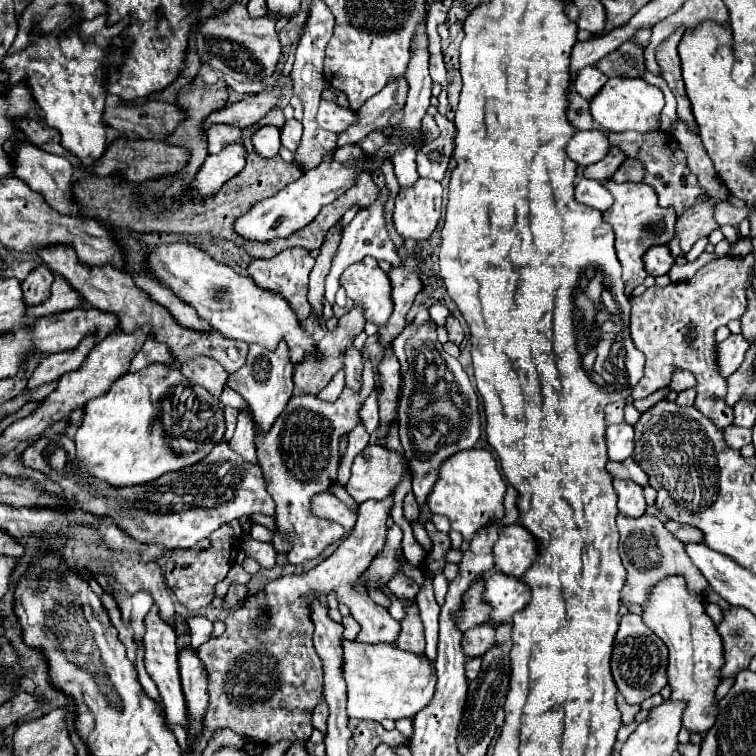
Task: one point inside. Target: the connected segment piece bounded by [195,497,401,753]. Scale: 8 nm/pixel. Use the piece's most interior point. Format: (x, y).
(264, 682)

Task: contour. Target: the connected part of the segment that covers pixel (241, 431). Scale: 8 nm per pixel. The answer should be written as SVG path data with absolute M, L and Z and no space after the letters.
M247 409L239 411L235 435L229 441L229 447L239 451L239 455L243 455L243 459L247 459L249 463L257 461L257 455L255 455L255 425L253 425Z

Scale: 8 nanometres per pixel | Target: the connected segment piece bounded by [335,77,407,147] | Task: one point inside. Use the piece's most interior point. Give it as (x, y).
(375, 113)

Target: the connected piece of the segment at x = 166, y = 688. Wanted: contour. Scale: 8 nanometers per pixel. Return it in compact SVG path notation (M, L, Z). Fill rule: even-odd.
M153 605L151 611L145 615L145 627L147 633L143 637L143 645L145 645L145 669L149 673L149 677L155 681L161 697L163 697L163 705L165 705L165 717L169 723L179 723L181 727L187 729L187 707L185 707L185 697L183 697L183 689L181 689L181 677L179 677L179 663L177 663L177 635L175 629L165 623L163 619L159 619L159 609Z

